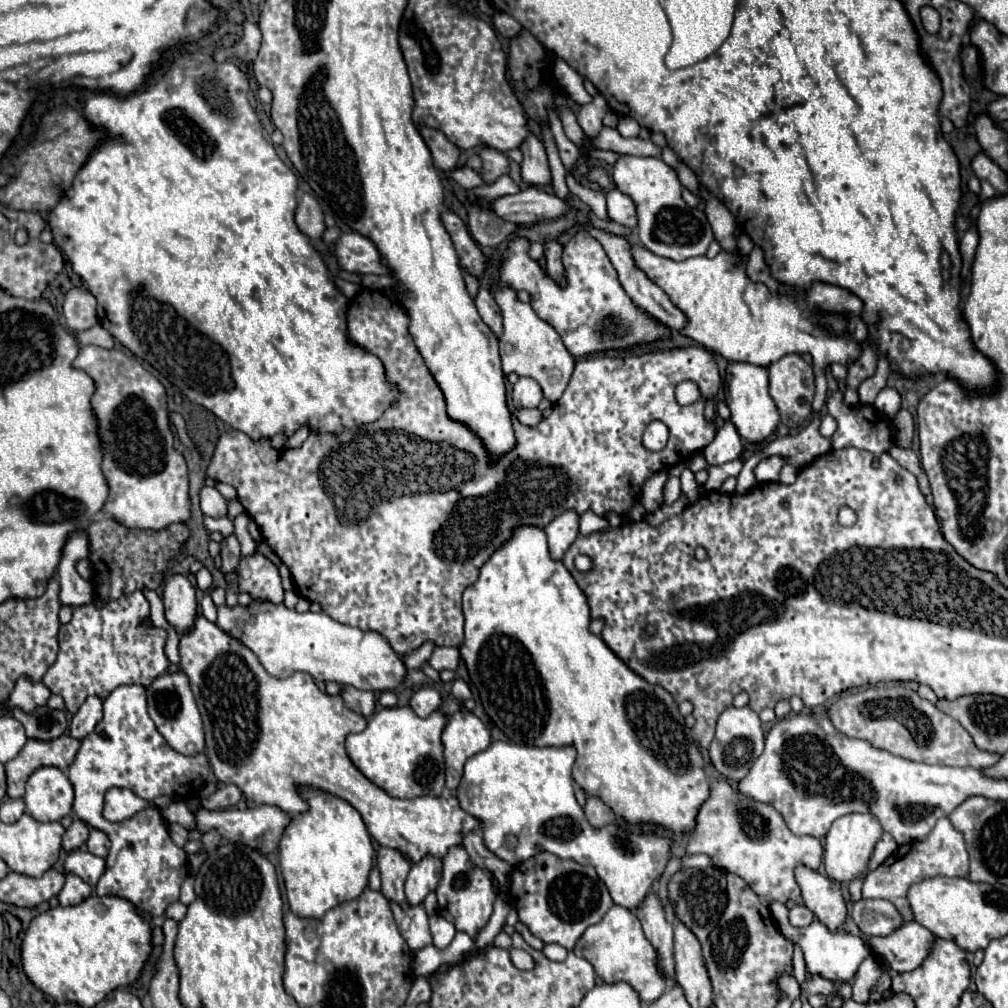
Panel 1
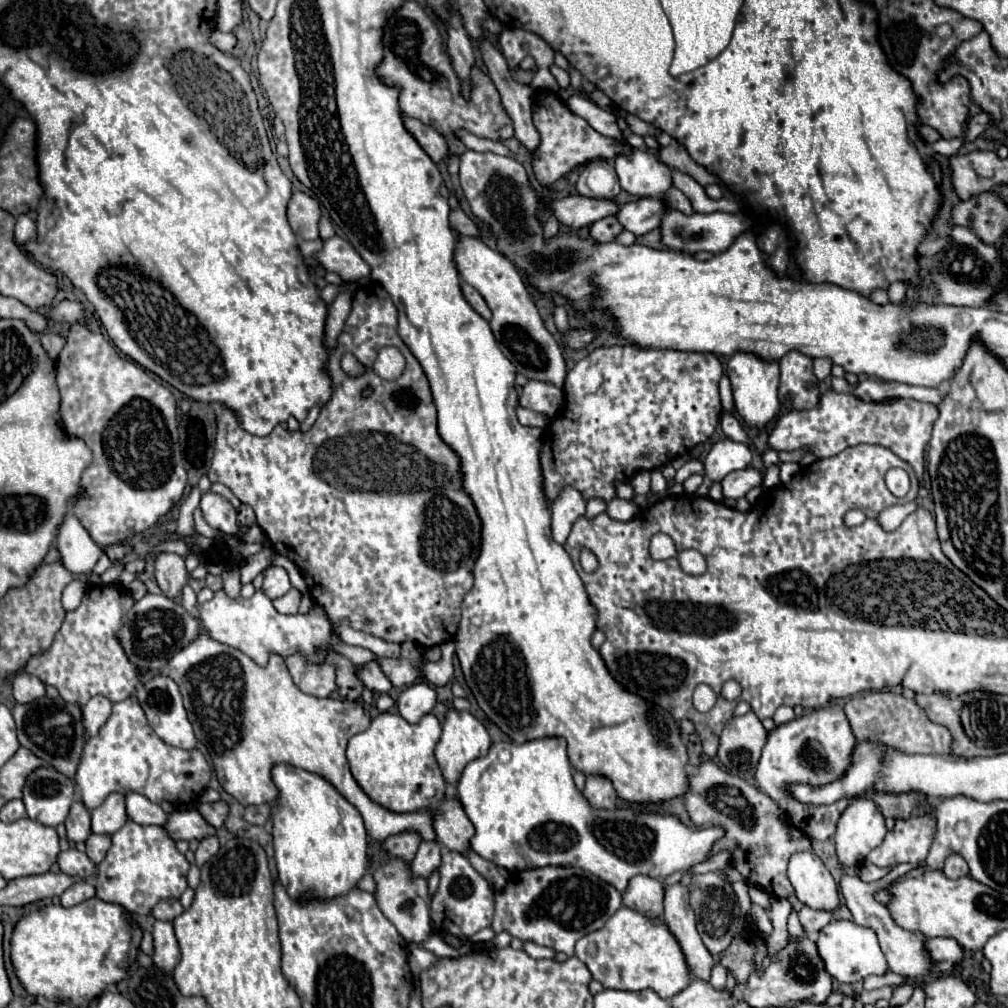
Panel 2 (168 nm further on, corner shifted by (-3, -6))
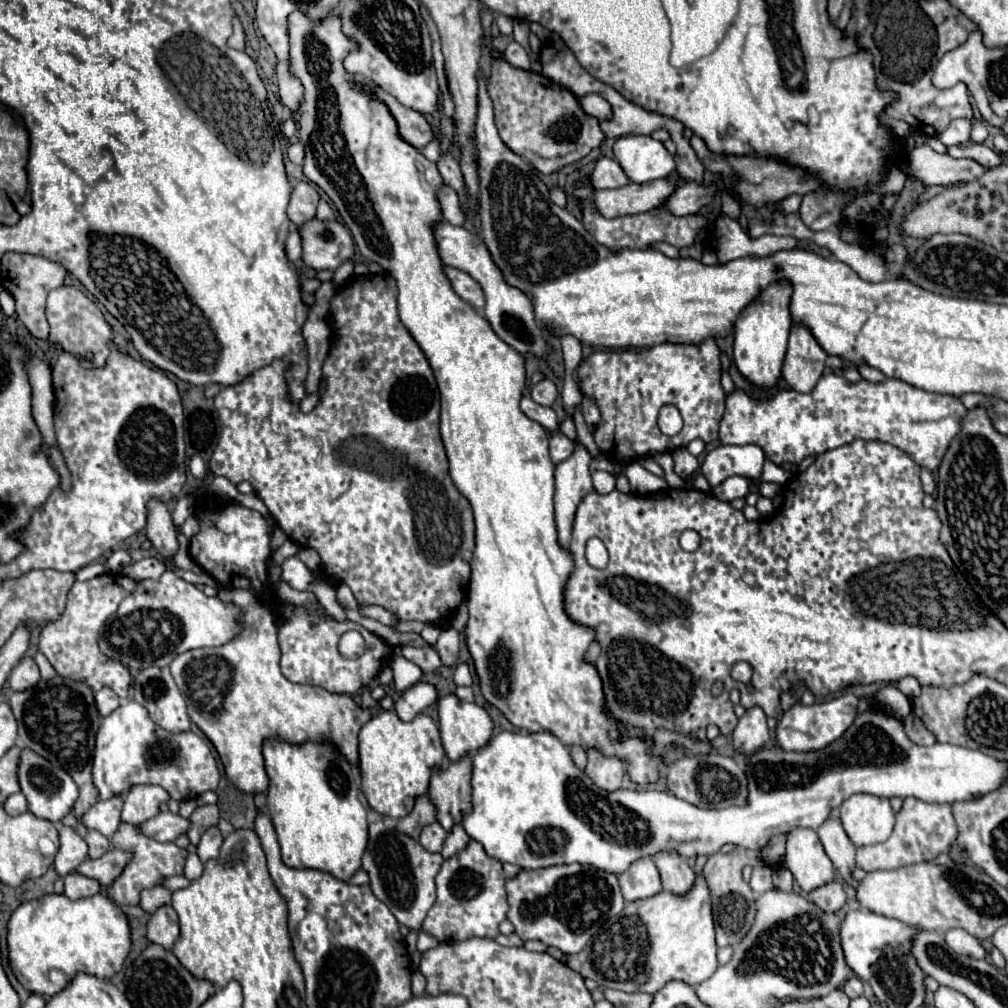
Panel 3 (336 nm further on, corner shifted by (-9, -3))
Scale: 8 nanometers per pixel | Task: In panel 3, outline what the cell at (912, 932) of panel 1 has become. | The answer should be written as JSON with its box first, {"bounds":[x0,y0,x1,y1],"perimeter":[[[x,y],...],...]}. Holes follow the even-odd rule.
{"bounds":[945,929,985,959],"perimeter":[[[949,929],[945,933],[945,941],[959,955],[967,955],[967,957],[973,957],[973,959],[983,959],[985,957],[985,949],[981,947],[981,943],[973,935],[969,935],[967,931]]]}

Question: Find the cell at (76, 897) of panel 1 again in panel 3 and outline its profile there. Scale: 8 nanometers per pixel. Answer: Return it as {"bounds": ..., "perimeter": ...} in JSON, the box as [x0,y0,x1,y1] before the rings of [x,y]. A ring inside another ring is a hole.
{"bounds":[65,873,101,899],"perimeter":[[[69,873],[65,877],[65,895],[69,899],[83,899],[83,897],[93,897],[101,891],[99,881],[83,877],[79,873]]]}

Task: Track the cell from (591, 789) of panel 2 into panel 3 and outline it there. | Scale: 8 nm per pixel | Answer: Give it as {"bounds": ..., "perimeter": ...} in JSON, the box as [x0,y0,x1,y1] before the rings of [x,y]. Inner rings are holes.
{"bounds":[585,749,625,791],"perimeter":[[[589,749],[587,751],[589,761],[585,773],[591,777],[591,781],[603,789],[603,791],[617,791],[621,789],[621,781],[625,775],[625,767],[615,757],[603,757],[599,751]]]}

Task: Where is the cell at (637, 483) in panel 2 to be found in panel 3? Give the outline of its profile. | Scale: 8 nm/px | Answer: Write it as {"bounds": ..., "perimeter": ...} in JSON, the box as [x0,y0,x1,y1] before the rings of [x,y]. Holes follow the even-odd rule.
{"bounds":[625,463,667,495],"perimeter":[[[641,463],[627,465],[625,477],[629,479],[633,493],[639,493],[639,495],[649,495],[649,493],[657,493],[657,491],[667,489],[667,481],[649,473]]]}

